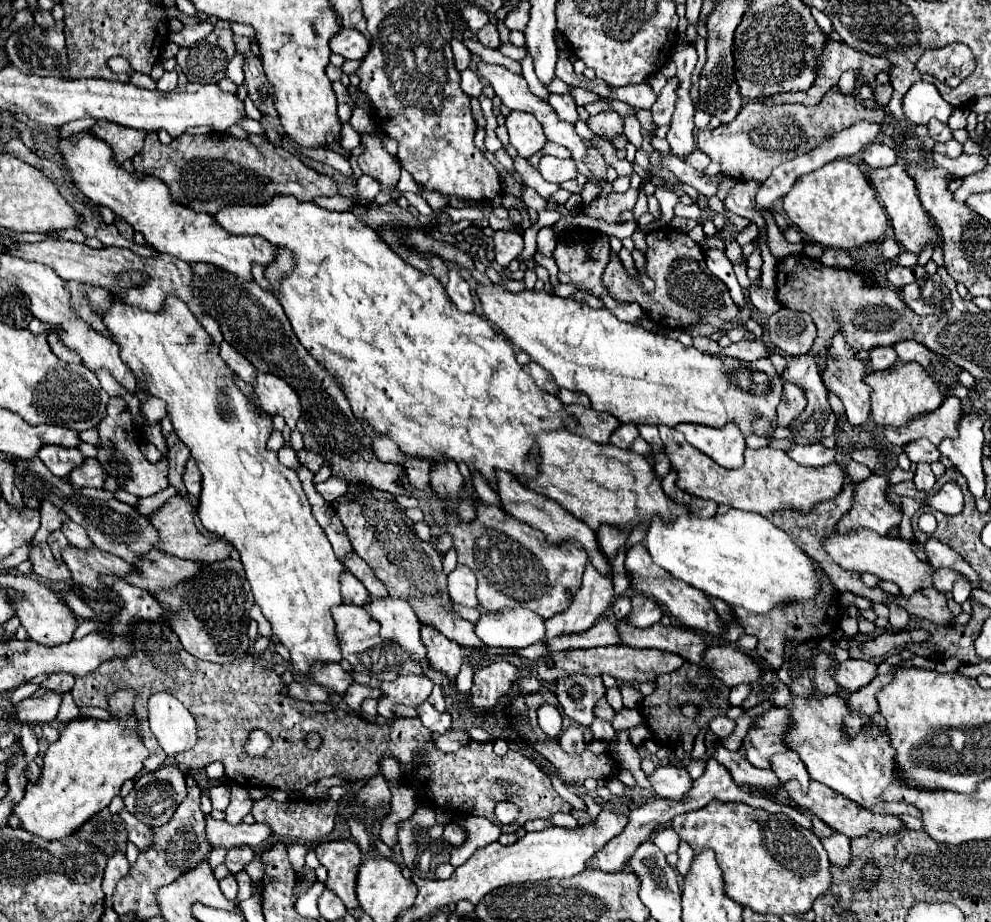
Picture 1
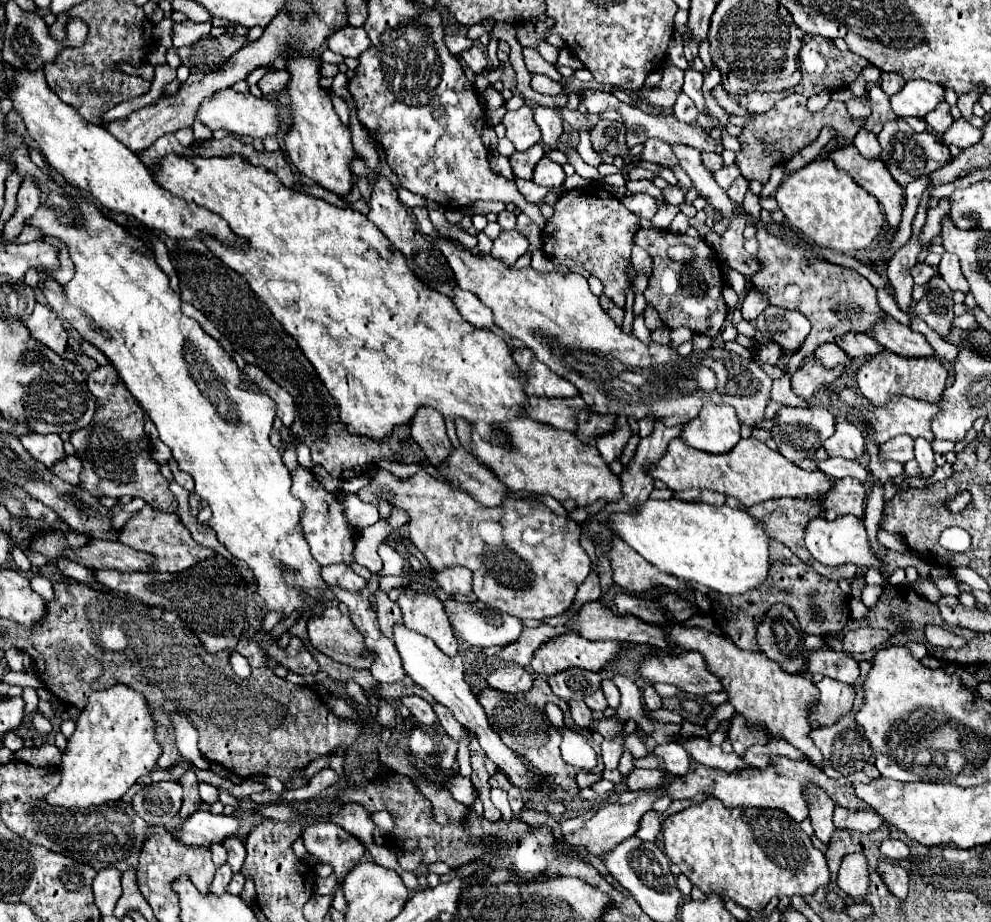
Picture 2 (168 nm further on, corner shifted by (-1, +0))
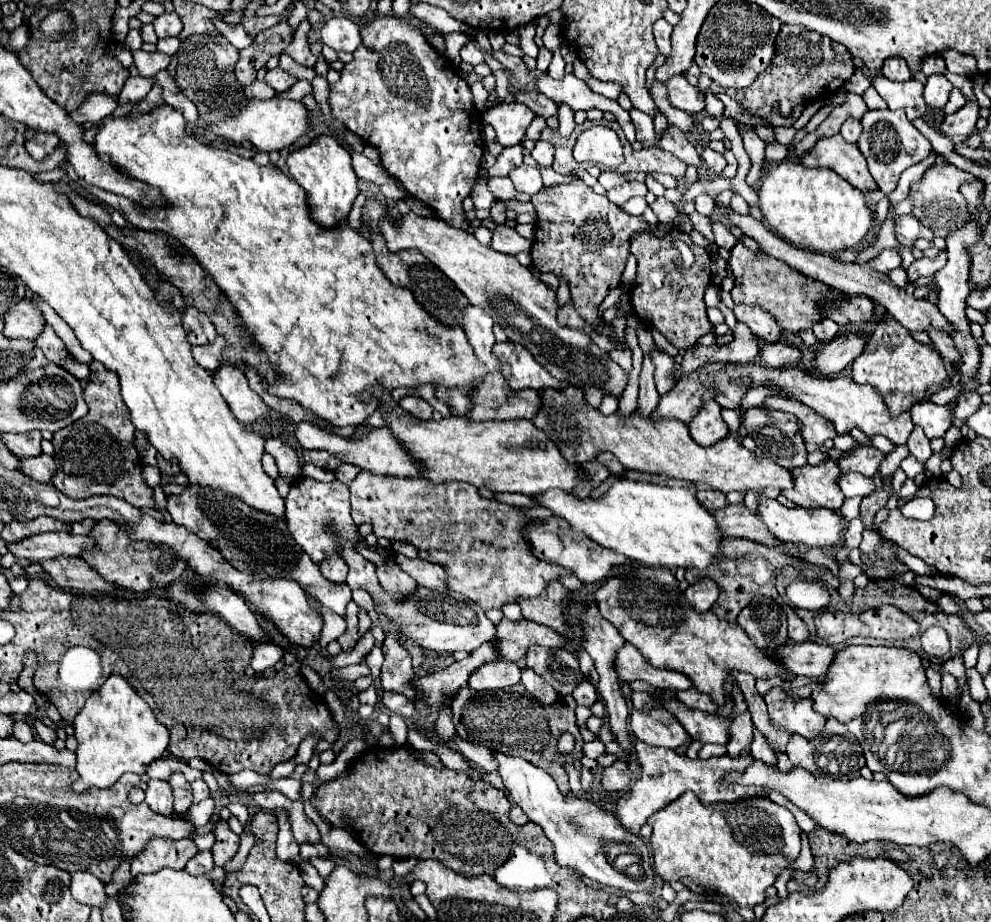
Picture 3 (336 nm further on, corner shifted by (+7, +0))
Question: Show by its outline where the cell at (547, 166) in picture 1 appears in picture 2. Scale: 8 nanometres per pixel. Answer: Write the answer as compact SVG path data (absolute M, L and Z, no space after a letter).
M542 157L534 169L534 181L544 187L560 187L564 183L564 169L548 157Z

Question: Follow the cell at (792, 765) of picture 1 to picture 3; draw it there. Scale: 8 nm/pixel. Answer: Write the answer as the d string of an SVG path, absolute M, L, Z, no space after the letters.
M744 711L738 717L734 717L728 733L730 733L730 739L728 739L728 745L726 745L728 757L738 757L738 753L744 747L750 747L750 743L752 743L752 719L750 719L750 713Z

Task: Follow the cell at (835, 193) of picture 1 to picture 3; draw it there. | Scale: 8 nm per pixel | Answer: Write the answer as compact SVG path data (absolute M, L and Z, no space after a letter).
M798 161L770 167L758 189L758 207L772 233L800 249L826 255L856 247L872 225L872 211L856 187L832 169L808 169Z

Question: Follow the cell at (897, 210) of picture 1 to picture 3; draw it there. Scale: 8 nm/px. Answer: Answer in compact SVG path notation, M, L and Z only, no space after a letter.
M840 133L832 137L820 137L816 145L800 159L800 163L806 167L828 167L860 189L864 195L878 189L876 181L868 173L866 159L858 145L846 143Z

